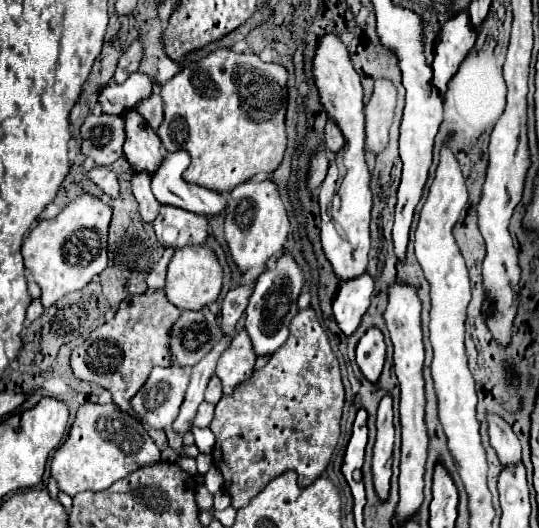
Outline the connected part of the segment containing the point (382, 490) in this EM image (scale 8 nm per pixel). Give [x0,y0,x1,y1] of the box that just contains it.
[371,394,393,502]

